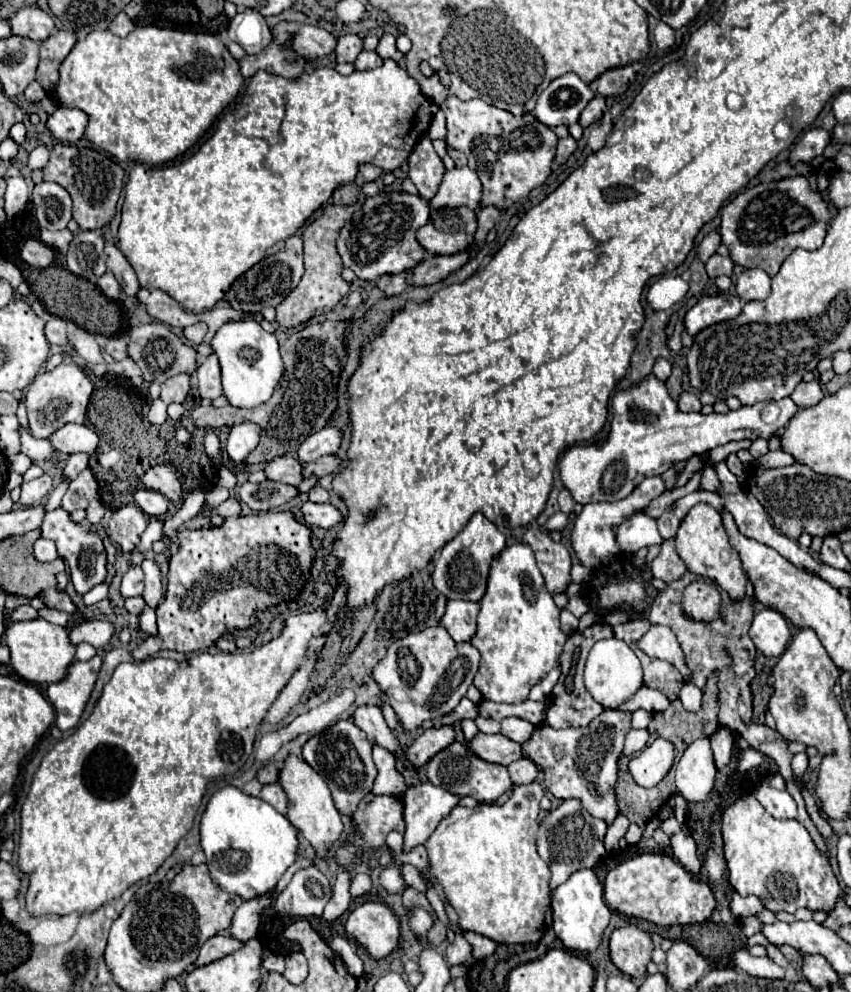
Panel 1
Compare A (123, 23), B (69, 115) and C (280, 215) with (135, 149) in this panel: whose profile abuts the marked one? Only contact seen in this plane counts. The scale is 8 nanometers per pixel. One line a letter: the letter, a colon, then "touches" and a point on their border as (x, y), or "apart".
A: touches (123, 36)
B: touches (80, 110)
C: touches (154, 165)

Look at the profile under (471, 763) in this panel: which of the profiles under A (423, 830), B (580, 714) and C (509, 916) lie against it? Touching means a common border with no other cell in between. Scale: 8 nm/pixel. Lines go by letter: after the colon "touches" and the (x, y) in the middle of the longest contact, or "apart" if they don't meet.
A: touches (443, 788)
B: apart
C: touches (486, 802)

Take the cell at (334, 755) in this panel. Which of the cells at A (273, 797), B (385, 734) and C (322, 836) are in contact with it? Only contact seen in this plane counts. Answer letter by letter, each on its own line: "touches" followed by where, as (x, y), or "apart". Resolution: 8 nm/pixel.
A: apart
B: touches (362, 730)
C: touches (324, 782)

